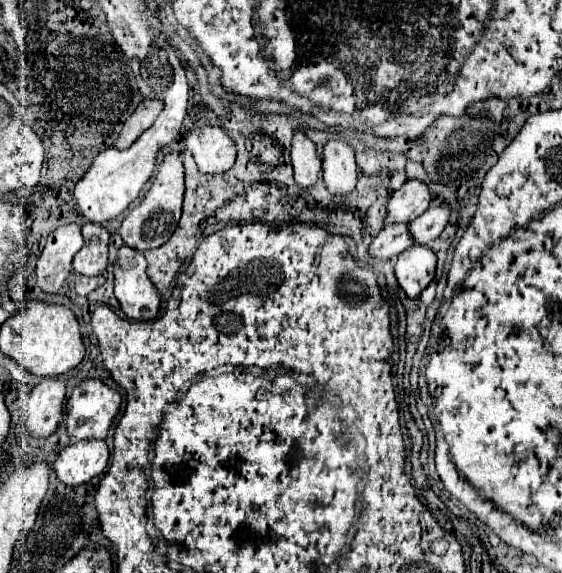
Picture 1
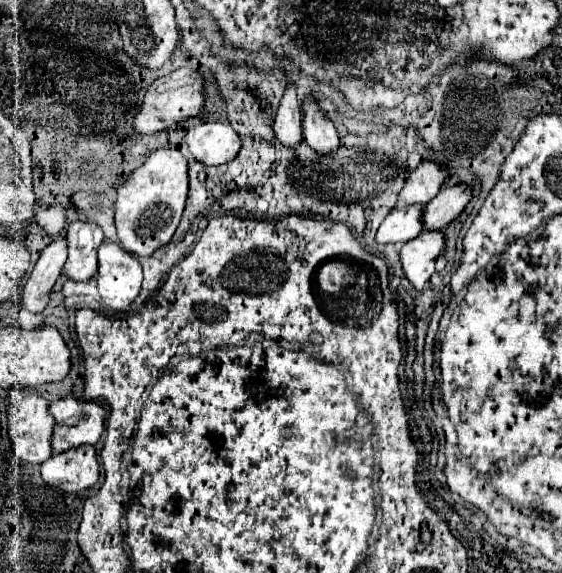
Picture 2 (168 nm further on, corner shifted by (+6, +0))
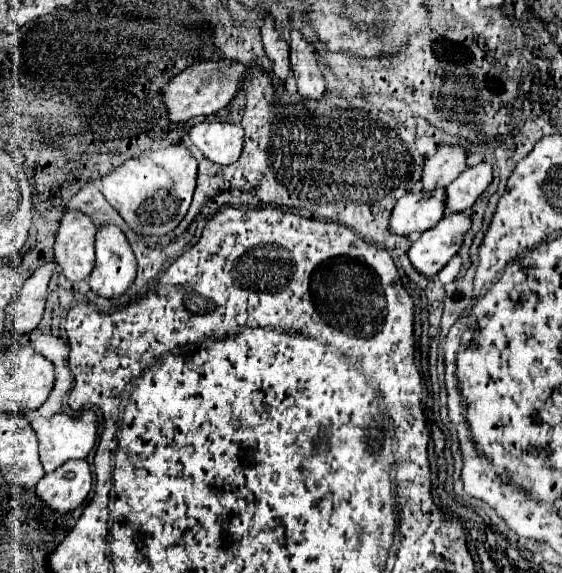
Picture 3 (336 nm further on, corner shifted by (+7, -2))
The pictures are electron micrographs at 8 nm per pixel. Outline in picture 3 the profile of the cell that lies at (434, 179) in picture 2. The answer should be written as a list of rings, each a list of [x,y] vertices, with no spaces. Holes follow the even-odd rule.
[[[439,146],[435,156],[425,160],[423,168],[423,188],[449,186],[467,168],[467,148],[465,146]]]

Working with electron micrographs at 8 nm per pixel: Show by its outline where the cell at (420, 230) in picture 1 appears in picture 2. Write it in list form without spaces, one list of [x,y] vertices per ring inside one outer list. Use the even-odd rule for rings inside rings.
[[[456,184],[440,190],[438,196],[422,208],[422,216],[420,216],[422,228],[444,230],[454,218],[460,216],[460,212],[466,208],[470,198],[472,198],[470,184]]]

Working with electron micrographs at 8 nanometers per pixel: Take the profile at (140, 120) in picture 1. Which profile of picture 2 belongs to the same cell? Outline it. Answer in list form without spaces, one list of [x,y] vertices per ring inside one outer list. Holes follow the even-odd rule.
[[[178,68],[172,74],[154,80],[152,86],[146,90],[142,110],[134,118],[132,130],[136,134],[154,134],[158,130],[170,128],[172,124],[178,124],[192,116],[198,116],[198,112],[202,110],[202,102],[204,102],[204,94],[202,94],[200,74],[190,68]]]

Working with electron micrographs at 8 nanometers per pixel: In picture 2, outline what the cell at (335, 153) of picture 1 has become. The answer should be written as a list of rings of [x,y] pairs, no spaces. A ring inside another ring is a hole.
[[[308,94],[306,102],[304,102],[304,106],[302,106],[302,112],[304,112],[302,128],[304,128],[304,140],[306,140],[306,144],[308,144],[312,150],[316,150],[318,154],[322,154],[322,156],[328,156],[328,154],[338,152],[338,148],[340,148],[338,132],[336,132],[334,124],[332,124],[328,118],[324,118],[324,114],[322,114],[320,108],[314,104],[314,100],[310,98],[310,94]]]

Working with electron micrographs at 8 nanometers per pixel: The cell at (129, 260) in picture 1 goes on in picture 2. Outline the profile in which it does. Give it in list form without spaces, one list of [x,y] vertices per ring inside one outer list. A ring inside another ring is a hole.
[[[102,244],[98,248],[98,292],[102,302],[112,310],[128,310],[140,294],[142,266],[118,244]]]

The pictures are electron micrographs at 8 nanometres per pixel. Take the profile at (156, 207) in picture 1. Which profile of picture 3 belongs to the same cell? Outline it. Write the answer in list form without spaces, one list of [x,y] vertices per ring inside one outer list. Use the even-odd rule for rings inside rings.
[[[177,144],[129,158],[101,178],[101,194],[113,208],[117,208],[133,230],[141,234],[165,234],[171,232],[187,214],[195,190],[195,178],[197,160],[183,144]]]

